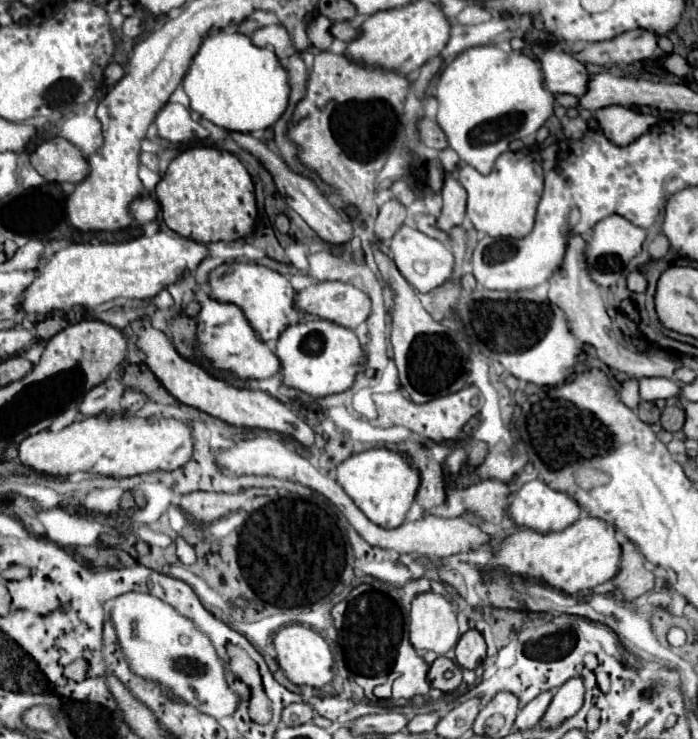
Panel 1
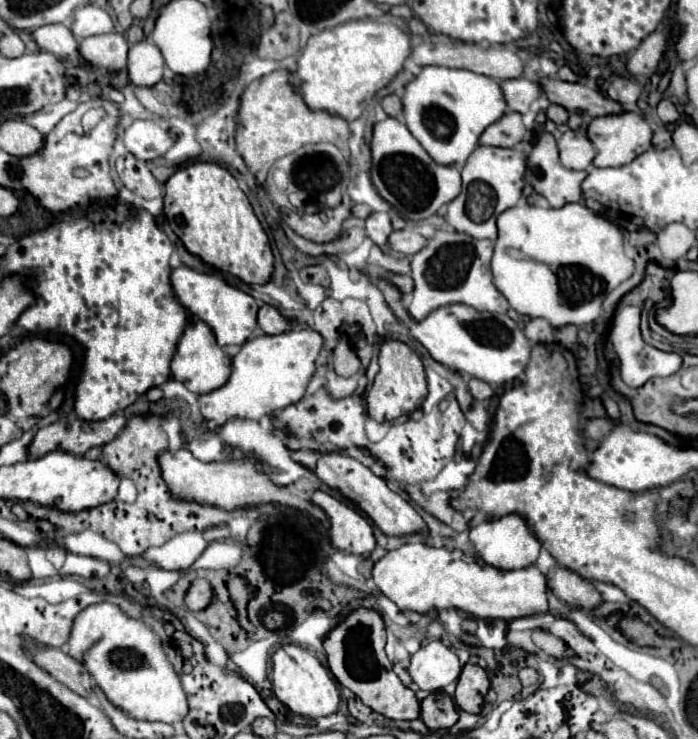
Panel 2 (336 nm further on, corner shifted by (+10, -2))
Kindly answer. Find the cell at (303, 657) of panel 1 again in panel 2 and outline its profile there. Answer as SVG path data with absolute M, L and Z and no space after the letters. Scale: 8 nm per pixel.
M286 643L280 645L276 649L276 653L272 655L272 691L274 695L294 713L302 715L302 717L322 717L322 715L330 715L338 709L340 703L340 693L338 693L338 685L336 679L332 677L332 673L316 659L314 653L302 649L300 645L294 643Z

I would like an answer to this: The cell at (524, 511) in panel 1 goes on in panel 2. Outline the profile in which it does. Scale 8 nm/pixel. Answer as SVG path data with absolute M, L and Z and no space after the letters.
M508 513L504 517L492 517L470 529L470 541L474 543L476 555L482 557L484 563L496 569L522 569L524 565L532 565L538 559L542 549L540 539L530 529L526 519L518 513Z

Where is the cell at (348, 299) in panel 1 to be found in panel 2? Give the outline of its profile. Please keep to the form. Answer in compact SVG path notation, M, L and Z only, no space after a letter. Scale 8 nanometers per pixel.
M262 305L258 313L258 325L264 329L268 335L278 335L282 331L290 331L296 327L296 321L286 319L274 305Z

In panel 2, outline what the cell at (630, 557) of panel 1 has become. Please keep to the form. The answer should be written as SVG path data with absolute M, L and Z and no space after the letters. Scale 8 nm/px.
M554 567L548 571L548 587L554 595L564 599L572 607L596 609L602 605L600 591L590 581L566 567Z

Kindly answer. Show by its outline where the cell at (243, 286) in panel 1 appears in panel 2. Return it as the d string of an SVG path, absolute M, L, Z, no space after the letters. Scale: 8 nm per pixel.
M178 267L172 271L172 289L178 297L178 301L196 317L200 317L204 323L208 323L216 335L216 341L220 347L226 345L242 345L250 339L250 335L258 327L258 305L252 295L244 293L242 289L236 289L228 285L222 277L212 273L200 273L190 267Z

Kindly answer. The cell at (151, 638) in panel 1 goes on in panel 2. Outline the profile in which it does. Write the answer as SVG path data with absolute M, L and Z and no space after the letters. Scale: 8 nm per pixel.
M96 603L76 615L68 653L84 663L106 697L134 719L178 723L190 711L180 675L170 663L160 637L144 621L128 617L114 603Z

